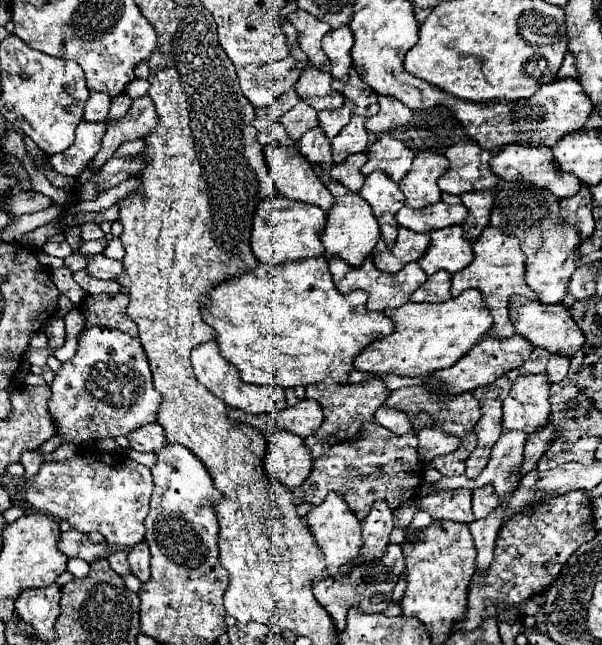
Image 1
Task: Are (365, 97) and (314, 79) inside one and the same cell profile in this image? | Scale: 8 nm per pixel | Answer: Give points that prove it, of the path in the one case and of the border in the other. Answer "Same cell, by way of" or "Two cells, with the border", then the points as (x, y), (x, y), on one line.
Two cells, with the border (334, 79), (333, 83), (331, 84), (333, 90), (336, 90), (336, 93), (342, 94), (346, 99)

